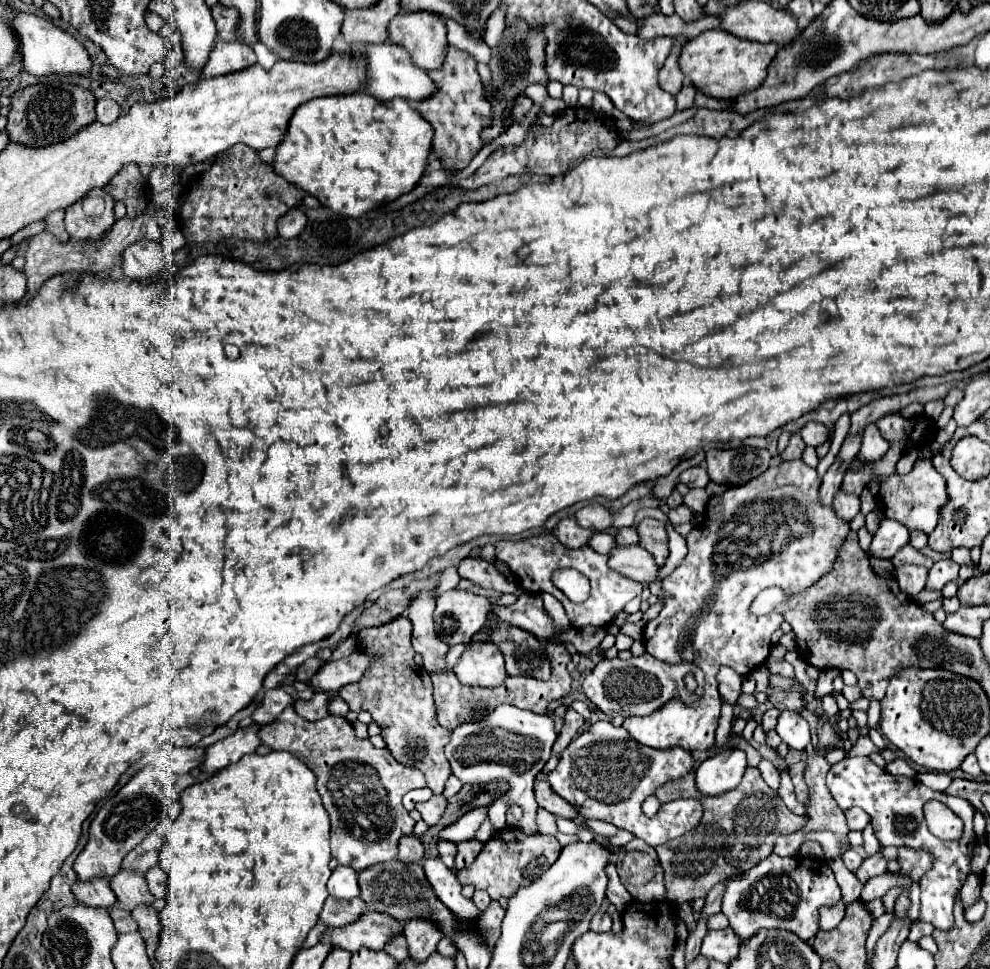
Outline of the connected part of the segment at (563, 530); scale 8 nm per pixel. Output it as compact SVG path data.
M573 516L569 518L563 518L555 528L553 528L553 534L567 546L571 548L579 548L583 544L589 542L589 538L595 534L595 530L589 530L589 528L579 528L577 520Z

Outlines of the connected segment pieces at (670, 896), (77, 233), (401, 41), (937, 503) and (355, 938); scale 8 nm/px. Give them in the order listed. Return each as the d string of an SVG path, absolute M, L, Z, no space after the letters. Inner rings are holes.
M747 768L741 784L725 792L721 796L709 798L695 792L695 774L685 776L679 782L673 782L673 786L661 788L661 802L667 802L669 798L681 798L681 790L685 790L685 798L697 798L703 806L703 818L697 828L687 832L681 838L671 840L669 844L657 846L659 864L665 872L665 888L667 896L665 900L673 906L679 906L683 902L689 902L693 898L705 898L709 888L713 888L719 882L725 882L729 876L737 876L741 870L749 870L757 866L763 858L773 854L775 840L779 836L789 836L797 830L801 830L807 824L807 816L795 816L783 800L779 800L779 794L769 788L759 772L759 768ZM673 790L673 798L671 792ZM665 794L665 796L663 796ZM703 820L723 820L717 824L709 824Z
M95 188L91 190L85 200L79 200L75 204L71 204L67 210L65 210L65 228L69 232L71 238L75 240L97 240L109 226L113 226L115 222L115 212L113 212L113 206L115 206L115 200L109 196L109 192L105 192L103 188ZM87 200L93 200L95 206L85 206Z
M403 12L403 14L397 14L389 22L387 32L389 32L389 40L393 44L403 46L411 54L411 62L415 66L431 70L431 68L439 68L443 64L447 38L445 38L445 24L443 24L441 16L433 16L431 12Z
M919 458L913 466L913 470L905 476L899 474L891 474L887 478L883 478L879 482L879 492L877 492L877 502L881 512L887 518L893 518L901 524L905 524L909 528L909 532L919 530L919 532L933 532L933 528L937 526L937 516L939 516L939 508L945 504L945 480L943 476L939 476L939 472L935 472L931 458Z
M365 912L363 916L359 916L359 920L343 928L325 930L319 942L325 942L349 952L357 952L359 948L381 950L395 932L401 932L401 922L393 920L383 912Z

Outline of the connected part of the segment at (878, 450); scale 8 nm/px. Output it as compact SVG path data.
M869 424L863 432L863 440L861 440L861 452L859 452L859 458L865 460L865 462L875 462L879 460L885 452L887 452L889 444L887 440L883 440L881 432L877 430L875 424Z

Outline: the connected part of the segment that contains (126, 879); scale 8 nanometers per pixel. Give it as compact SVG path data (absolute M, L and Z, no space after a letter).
M121 870L113 880L111 880L111 888L117 896L117 904L123 910L133 910L139 904L147 904L153 906L155 896L151 896L147 882L141 874L129 874L125 870Z

